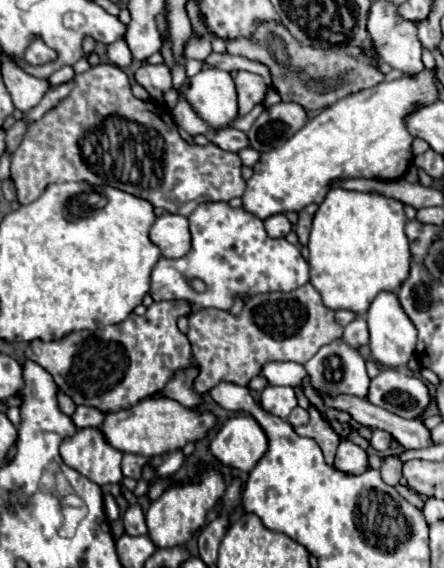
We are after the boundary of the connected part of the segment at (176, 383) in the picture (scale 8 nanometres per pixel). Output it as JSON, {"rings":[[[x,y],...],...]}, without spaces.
{"rings":[[[192,362],[192,366],[176,370],[174,376],[166,382],[166,386],[152,394],[152,398],[170,398],[180,402],[182,406],[190,408],[190,410],[198,410],[202,406],[202,396],[194,390],[194,380],[200,374],[200,366],[196,362]]]}

